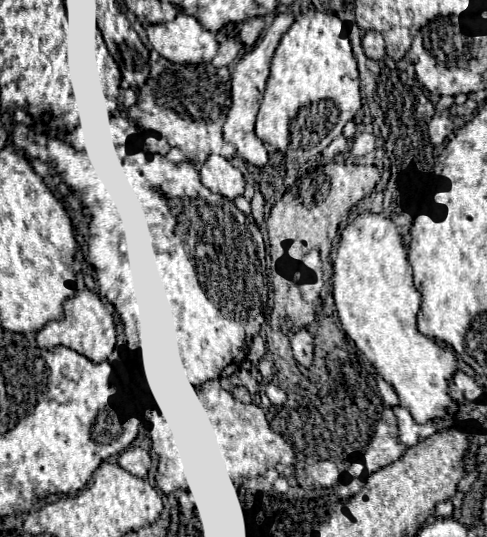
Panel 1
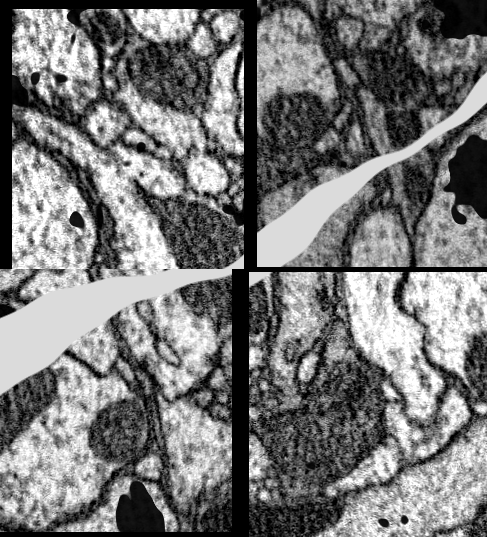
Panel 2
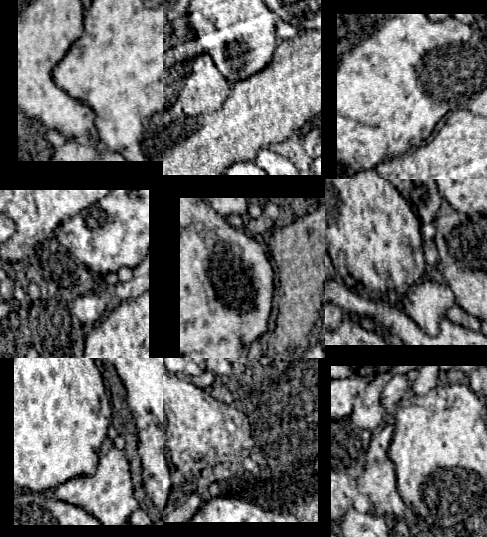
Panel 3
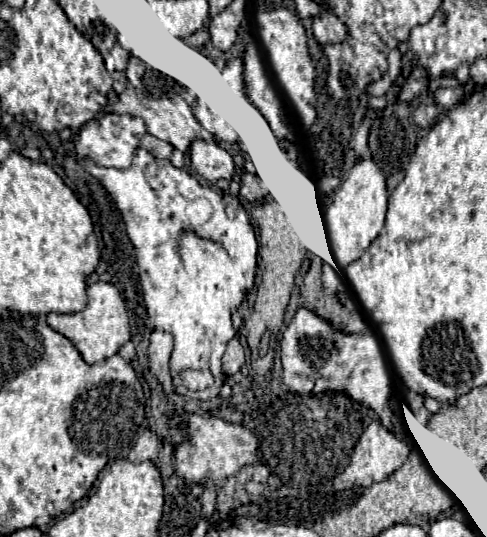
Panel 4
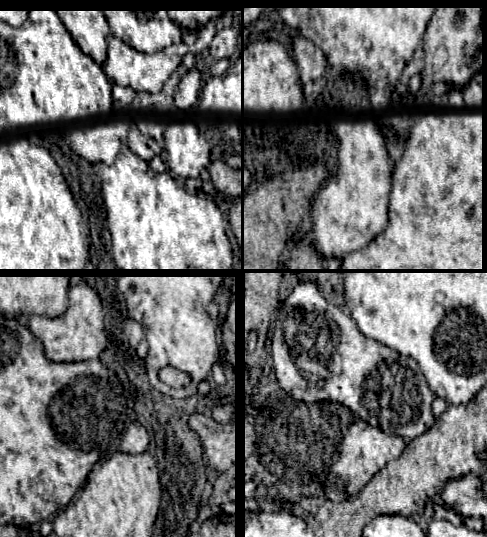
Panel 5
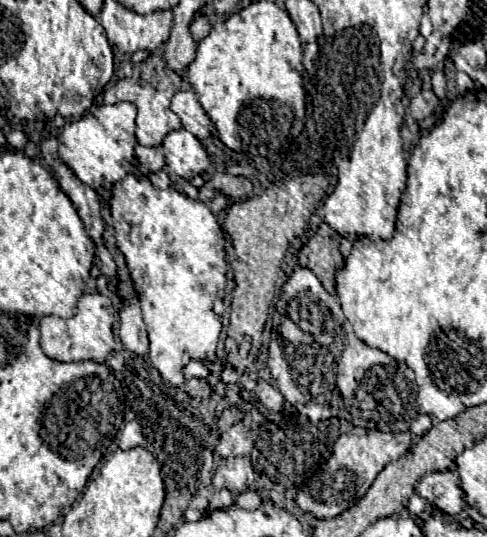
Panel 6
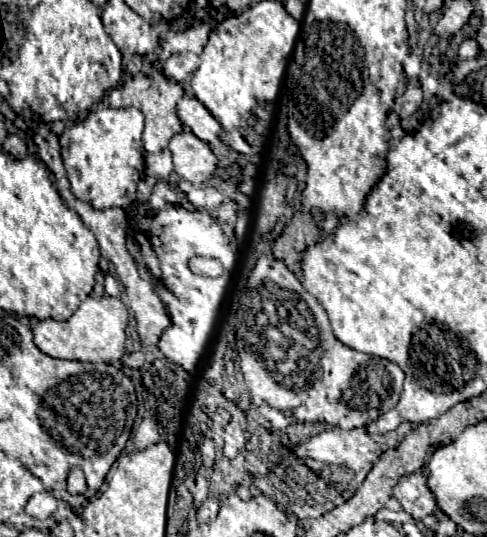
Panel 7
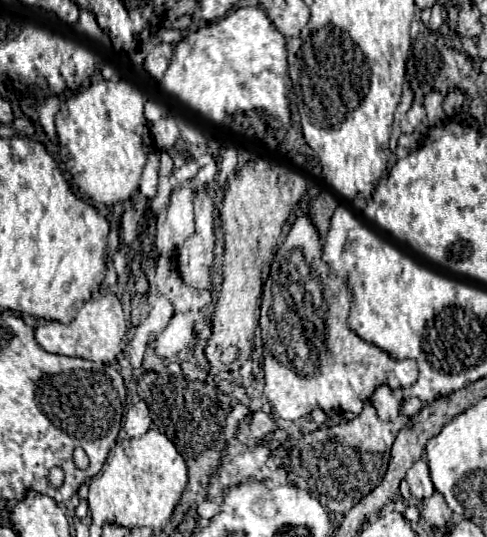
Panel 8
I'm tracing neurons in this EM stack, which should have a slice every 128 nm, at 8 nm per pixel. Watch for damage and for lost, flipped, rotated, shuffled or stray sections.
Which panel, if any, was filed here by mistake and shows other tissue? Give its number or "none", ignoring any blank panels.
none

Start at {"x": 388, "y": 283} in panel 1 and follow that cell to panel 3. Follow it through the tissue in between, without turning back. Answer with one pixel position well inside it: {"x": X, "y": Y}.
{"x": 39, "y": 41}

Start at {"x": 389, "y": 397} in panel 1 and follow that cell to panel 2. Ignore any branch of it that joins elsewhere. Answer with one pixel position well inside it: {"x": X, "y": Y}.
{"x": 387, "y": 389}

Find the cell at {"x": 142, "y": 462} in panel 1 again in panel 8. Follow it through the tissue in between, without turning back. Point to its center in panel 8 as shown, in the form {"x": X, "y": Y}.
{"x": 137, "y": 422}

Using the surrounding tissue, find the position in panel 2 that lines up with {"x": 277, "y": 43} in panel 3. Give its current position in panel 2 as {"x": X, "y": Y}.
{"x": 464, "y": 428}

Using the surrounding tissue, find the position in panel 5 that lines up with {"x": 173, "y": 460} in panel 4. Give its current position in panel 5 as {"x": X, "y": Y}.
{"x": 166, "y": 454}

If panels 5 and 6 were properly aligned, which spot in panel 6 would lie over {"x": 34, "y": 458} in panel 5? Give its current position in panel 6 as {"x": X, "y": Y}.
{"x": 37, "y": 465}

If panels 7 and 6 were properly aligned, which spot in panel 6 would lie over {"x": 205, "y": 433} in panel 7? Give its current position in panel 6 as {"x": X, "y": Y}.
{"x": 213, "y": 432}

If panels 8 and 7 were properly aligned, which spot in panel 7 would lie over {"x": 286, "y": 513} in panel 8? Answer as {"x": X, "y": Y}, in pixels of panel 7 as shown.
{"x": 254, "y": 521}

